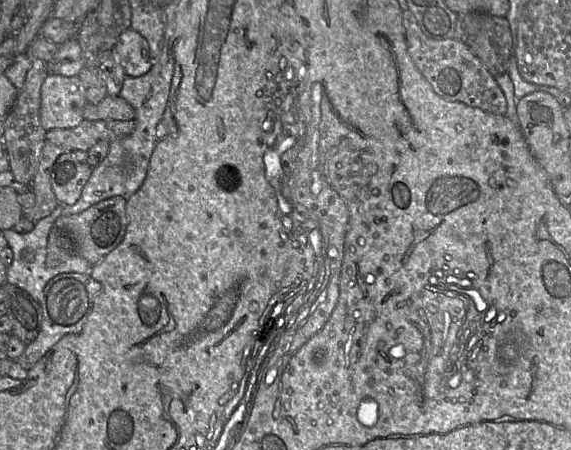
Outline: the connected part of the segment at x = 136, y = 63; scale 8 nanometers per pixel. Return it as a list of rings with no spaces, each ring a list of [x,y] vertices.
[[[131,27],[120,35],[114,47],[125,75],[138,77],[151,68],[150,47],[147,40]]]

